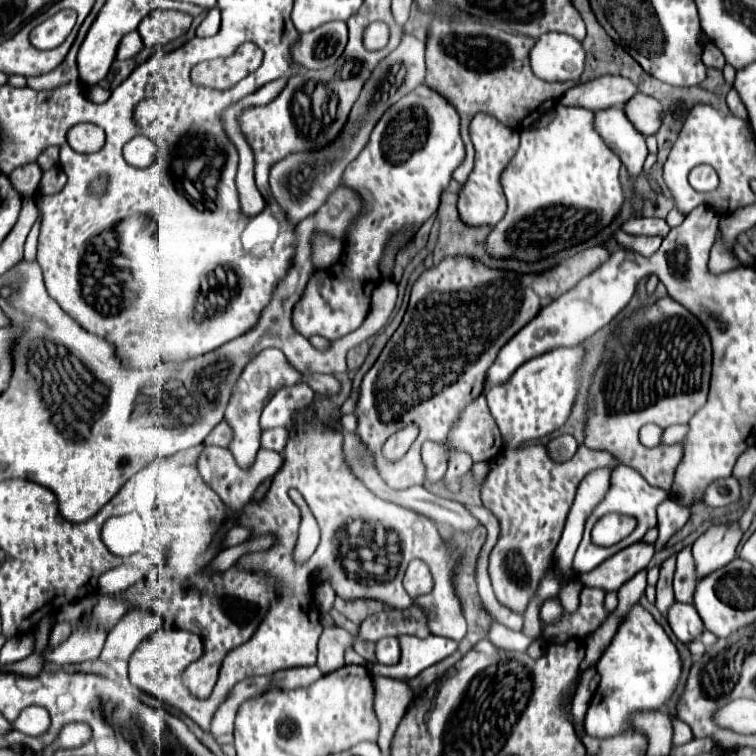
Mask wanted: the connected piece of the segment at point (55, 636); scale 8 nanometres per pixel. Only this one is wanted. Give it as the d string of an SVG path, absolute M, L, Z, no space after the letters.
M68 621L56 623L56 625L52 627L52 631L50 631L50 643L52 643L52 645L62 643L70 633L72 633L72 623L68 623Z

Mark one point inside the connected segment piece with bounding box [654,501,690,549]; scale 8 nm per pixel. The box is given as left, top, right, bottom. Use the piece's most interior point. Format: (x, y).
(671, 517)

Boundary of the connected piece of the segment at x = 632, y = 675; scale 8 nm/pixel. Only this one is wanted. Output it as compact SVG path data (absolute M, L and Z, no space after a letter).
M636 603L632 611L624 615L620 629L616 631L610 647L604 651L604 657L598 661L596 671L600 675L600 685L590 699L584 729L588 735L602 739L626 731L628 717L634 711L652 711L662 707L678 685L682 663L664 629L640 603Z

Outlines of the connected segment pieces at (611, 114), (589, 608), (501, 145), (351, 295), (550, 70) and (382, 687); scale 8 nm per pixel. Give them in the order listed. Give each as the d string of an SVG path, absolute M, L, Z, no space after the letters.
M604 109L596 111L596 131L604 139L604 143L620 157L620 161L628 169L630 181L634 181L642 173L644 159L648 155L644 137L634 129L634 125L626 119L622 109Z
M582 587L580 591L580 605L576 613L566 613L564 611L564 621L558 621L556 625L544 625L542 637L548 643L564 643L568 639L586 639L590 633L594 633L596 627L600 627L608 611L604 607L604 591L602 589L592 589L592 587Z
M478 113L470 123L470 137L476 149L476 163L468 181L458 193L458 217L466 227L494 227L506 213L506 197L502 193L500 175L518 149L518 133L506 125L500 125L500 121L496 121L492 115Z
M426 85L416 87L412 93L402 97L398 103L394 103L380 119L380 123L374 127L368 145L362 149L362 153L346 167L342 185L348 189L356 189L360 193L360 201L364 201L364 213L352 221L352 229L348 235L344 235L344 253L340 261L324 271L318 271L312 275L312 281L308 281L300 301L294 305L292 325L296 325L296 331L302 333L306 339L312 335L322 335L328 341L336 341L352 331L356 331L368 311L370 311L370 299L372 291L380 285L380 257L384 257L384 249L388 247L388 237L392 233L404 233L404 229L420 227L428 217L432 217L440 203L440 193L444 187L448 187L454 169L464 161L464 143L460 139L460 117L448 101L438 95L436 91L428 89Z
M544 33L530 49L530 65L544 81L580 81L584 71L582 43L564 33Z
M374 677L374 689L376 689L376 701L374 711L380 721L380 737L378 745L384 755L390 751L390 741L394 737L394 731L404 717L410 701L412 701L412 689L404 681L394 681L386 677Z

